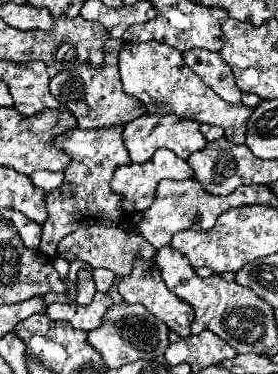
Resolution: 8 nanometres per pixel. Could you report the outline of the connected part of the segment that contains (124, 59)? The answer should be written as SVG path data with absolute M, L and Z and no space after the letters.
M157 42L125 44L119 54L119 70L125 94L139 98L147 106L149 114L177 114L199 124L215 124L225 130L225 138L229 138L229 142L237 146L245 142L245 126L253 114L253 108L243 106L241 102L227 104L221 100L197 78L197 74L189 70L189 66L185 66L179 50Z

